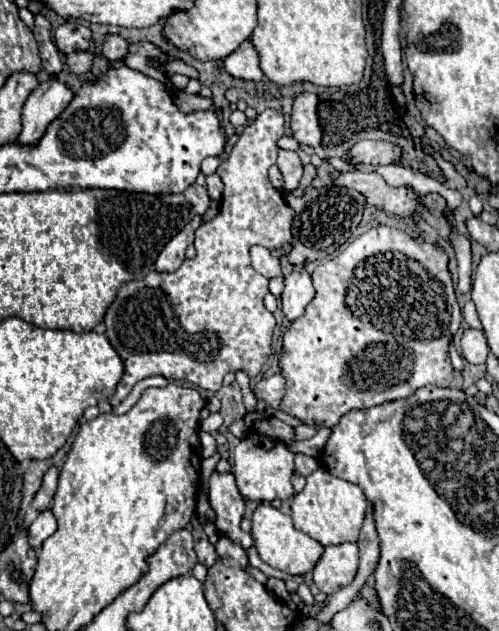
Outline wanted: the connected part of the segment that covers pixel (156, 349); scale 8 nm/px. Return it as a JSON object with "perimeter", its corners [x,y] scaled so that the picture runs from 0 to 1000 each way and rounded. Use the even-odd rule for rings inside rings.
{"perimeter":[[[533,173],[509,192],[501,192],[453,255],[445,255],[433,268],[449,290],[441,334],[425,350],[409,353],[393,366],[393,407],[369,410],[369,417],[345,433],[301,429],[285,445],[261,445],[240,455],[228,480],[216,487],[208,502],[212,534],[236,556],[253,582],[248,597],[240,601],[236,616],[224,629],[224,642],[236,642],[281,601],[301,594],[325,594],[333,601],[373,601],[405,616],[437,620],[445,613],[449,594],[457,591],[489,588],[497,597],[513,597],[525,591],[525,582],[541,566],[553,506],[541,493],[533,493],[525,480],[529,468],[537,464],[537,442],[505,426],[501,391],[525,388],[545,398],[565,395],[569,388],[585,388],[585,328],[577,328],[577,322],[569,319],[569,306],[549,300],[537,284],[537,268],[553,258],[561,239],[557,220],[565,214],[569,182],[553,173]],[[353,502],[377,531],[353,531]]]}

